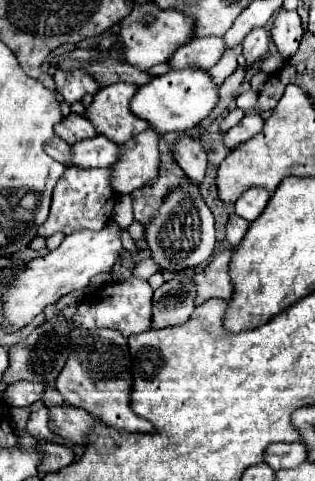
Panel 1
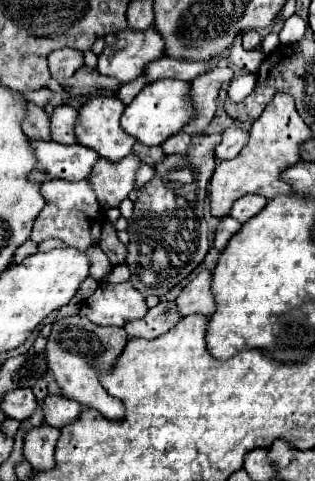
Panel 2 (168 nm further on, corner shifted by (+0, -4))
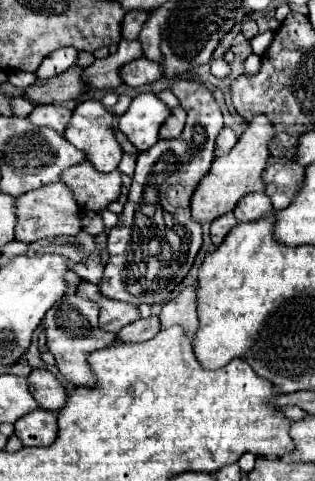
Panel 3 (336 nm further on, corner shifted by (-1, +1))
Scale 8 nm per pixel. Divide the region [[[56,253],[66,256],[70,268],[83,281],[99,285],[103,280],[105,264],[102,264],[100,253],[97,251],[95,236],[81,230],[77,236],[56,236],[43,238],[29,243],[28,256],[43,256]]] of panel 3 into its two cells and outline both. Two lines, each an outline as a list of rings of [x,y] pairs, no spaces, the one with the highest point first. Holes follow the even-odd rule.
[[[81,230],[77,236],[49,237],[29,243],[25,254],[28,256],[43,256],[48,253],[62,254],[69,261],[78,263],[91,259],[97,252],[95,236]]]
[[[95,253],[91,259],[83,262],[71,262],[70,268],[74,271],[83,281],[89,281],[94,285],[99,285],[103,280],[105,264],[102,264],[100,253]]]

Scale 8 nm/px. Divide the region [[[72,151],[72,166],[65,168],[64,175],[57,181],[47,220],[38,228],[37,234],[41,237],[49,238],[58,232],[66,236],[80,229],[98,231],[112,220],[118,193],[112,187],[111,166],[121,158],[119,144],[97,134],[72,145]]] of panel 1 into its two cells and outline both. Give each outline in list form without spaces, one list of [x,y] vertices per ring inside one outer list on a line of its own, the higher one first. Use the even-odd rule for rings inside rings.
[[[101,134],[72,145],[72,151],[72,166],[83,169],[97,167],[111,168],[121,158],[119,144]]]
[[[77,166],[65,168],[64,175],[59,178],[55,188],[53,189],[50,212],[47,220],[38,228],[37,234],[41,237],[49,238],[54,233],[62,232],[65,236],[78,231],[80,229],[90,229],[98,231],[105,227],[105,224],[112,220],[114,205],[118,197],[118,193],[112,187],[112,171],[108,167],[97,167],[83,169]]]

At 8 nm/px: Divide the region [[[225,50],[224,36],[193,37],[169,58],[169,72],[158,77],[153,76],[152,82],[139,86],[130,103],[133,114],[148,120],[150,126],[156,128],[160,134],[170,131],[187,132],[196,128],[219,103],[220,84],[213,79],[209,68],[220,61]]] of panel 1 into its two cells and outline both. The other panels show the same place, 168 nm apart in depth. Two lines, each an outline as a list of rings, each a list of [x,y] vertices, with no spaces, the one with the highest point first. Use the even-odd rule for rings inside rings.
[[[195,36],[189,43],[179,47],[168,63],[172,69],[193,67],[209,70],[220,61],[225,50],[227,48],[224,36]]]
[[[186,67],[185,69],[172,69],[158,77],[153,76],[152,82],[139,86],[136,95],[133,95],[133,114],[148,120],[151,127],[156,128],[160,134],[170,131],[187,132],[194,129],[210,115],[219,103],[220,84],[213,79],[209,70],[204,68]]]

